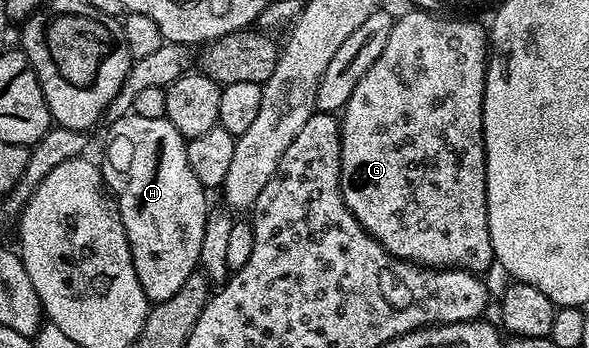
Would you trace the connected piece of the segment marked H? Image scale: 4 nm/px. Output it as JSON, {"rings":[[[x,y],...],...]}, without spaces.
{"rings":[[[130,112],[127,116],[110,122],[109,128],[111,130],[107,133],[107,146],[103,149],[103,161],[101,160],[103,180],[106,188],[117,198],[119,214],[123,220],[127,238],[131,244],[133,267],[137,271],[137,279],[145,291],[148,302],[158,303],[165,299],[173,299],[173,295],[177,295],[177,291],[181,291],[181,287],[185,284],[185,279],[189,279],[189,275],[196,272],[199,265],[201,243],[205,239],[205,223],[207,222],[209,212],[209,204],[207,205],[207,197],[209,197],[208,190],[204,189],[201,183],[197,183],[197,175],[193,175],[192,169],[189,168],[187,141],[179,134],[177,127],[173,127],[173,123],[167,121],[166,117],[162,117],[161,119],[141,119],[141,115]]]}

